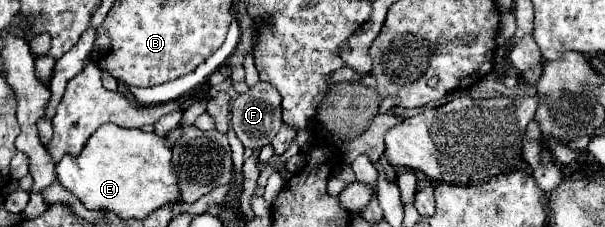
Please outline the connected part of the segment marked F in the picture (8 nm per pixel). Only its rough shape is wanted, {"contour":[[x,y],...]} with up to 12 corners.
{"contour":[[258,82],[232,102],[244,148],[264,148],[282,126],[282,96]]}

